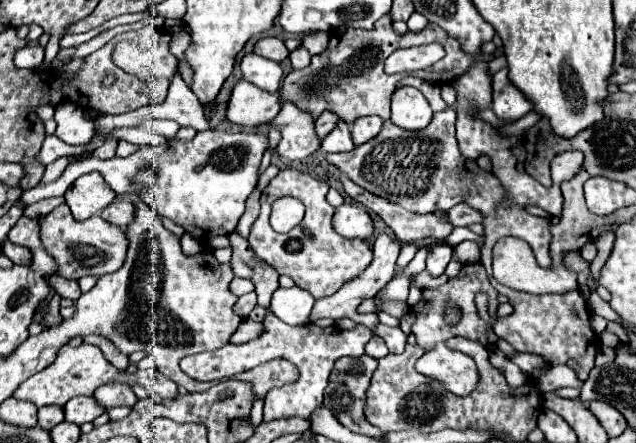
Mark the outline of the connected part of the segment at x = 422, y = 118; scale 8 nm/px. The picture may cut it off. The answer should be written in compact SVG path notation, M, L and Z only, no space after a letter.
M399 87L391 97L391 121L407 131L421 131L429 125L433 111L425 95L415 87Z

